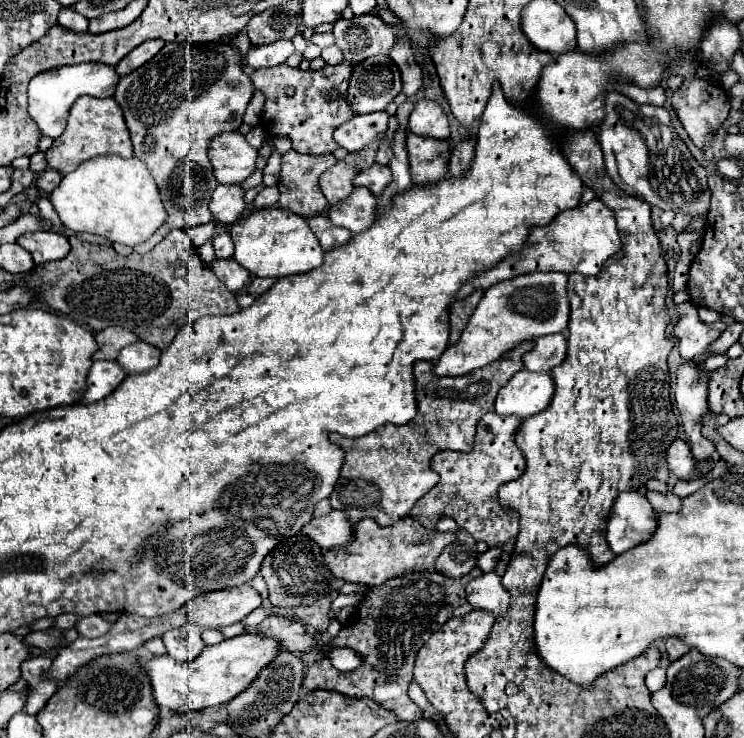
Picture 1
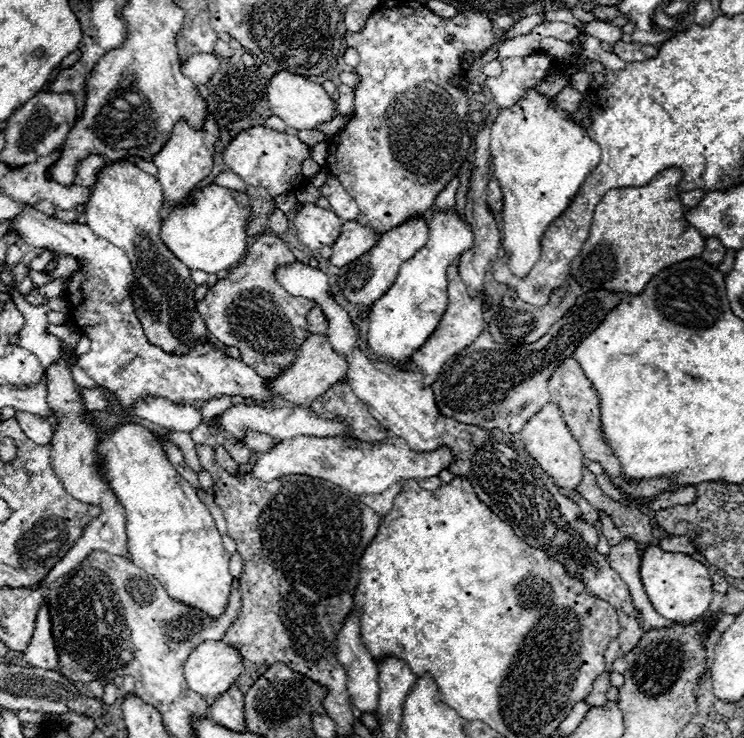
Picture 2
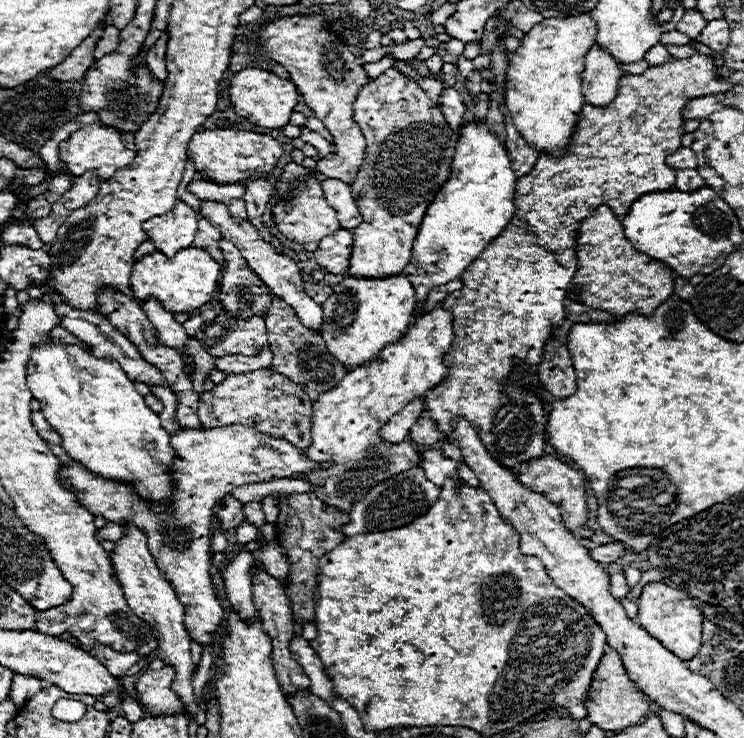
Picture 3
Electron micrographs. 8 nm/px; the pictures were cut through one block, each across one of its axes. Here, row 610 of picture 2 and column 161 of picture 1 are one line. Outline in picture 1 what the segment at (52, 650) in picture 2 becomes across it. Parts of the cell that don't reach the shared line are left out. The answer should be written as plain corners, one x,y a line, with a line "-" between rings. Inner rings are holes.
148,40
148,42
144,42
144,44
136,46
136,48
116,66
116,72
118,72
120,76
130,74
132,70
136,70
136,68
140,68
144,62
148,62
154,54
158,54
164,44
166,44
164,40

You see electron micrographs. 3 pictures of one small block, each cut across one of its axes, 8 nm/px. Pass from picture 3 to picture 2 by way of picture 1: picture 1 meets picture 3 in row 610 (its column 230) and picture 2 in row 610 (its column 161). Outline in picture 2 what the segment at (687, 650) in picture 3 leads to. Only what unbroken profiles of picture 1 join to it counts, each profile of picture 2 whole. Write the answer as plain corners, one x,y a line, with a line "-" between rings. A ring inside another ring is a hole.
650,544
642,554
640,576
650,604
664,618
672,622
692,622
706,614
714,588
708,568
694,558
680,556
680,552
664,552
658,544

